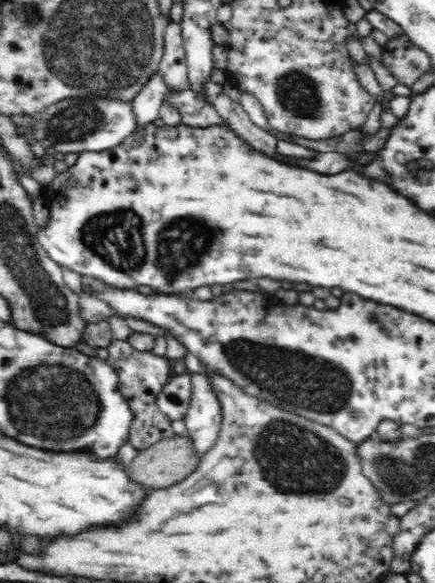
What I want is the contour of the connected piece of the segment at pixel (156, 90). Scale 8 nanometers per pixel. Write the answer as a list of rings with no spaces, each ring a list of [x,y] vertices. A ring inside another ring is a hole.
[[[158,73],[151,75],[149,83],[131,102],[133,114],[136,115],[137,131],[149,127],[160,117],[164,96],[167,93],[166,84],[162,81],[160,75]]]

